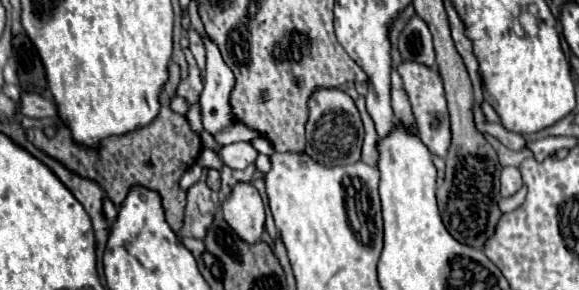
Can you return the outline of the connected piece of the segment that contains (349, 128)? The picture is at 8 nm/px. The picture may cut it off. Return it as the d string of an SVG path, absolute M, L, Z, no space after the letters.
M317 88L309 98L309 120L307 120L307 146L305 152L325 166L353 164L361 158L363 124L353 98L341 88Z

